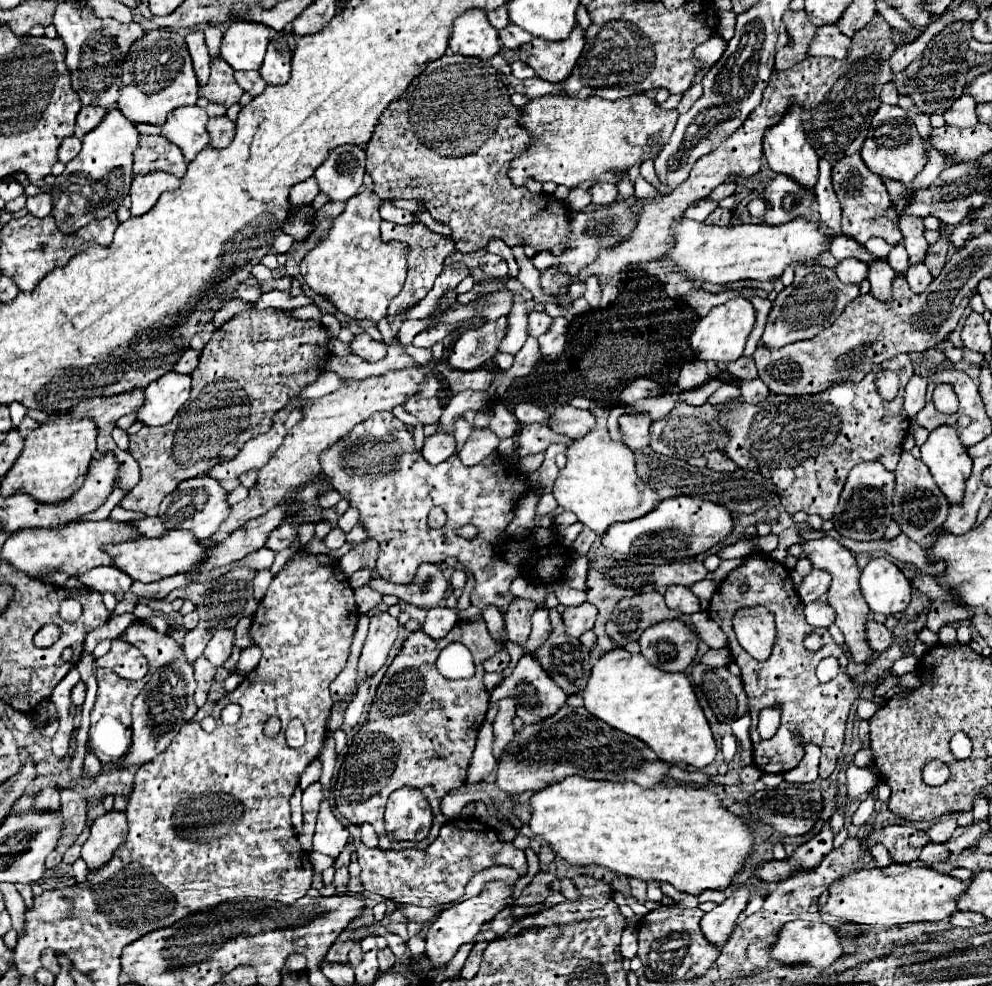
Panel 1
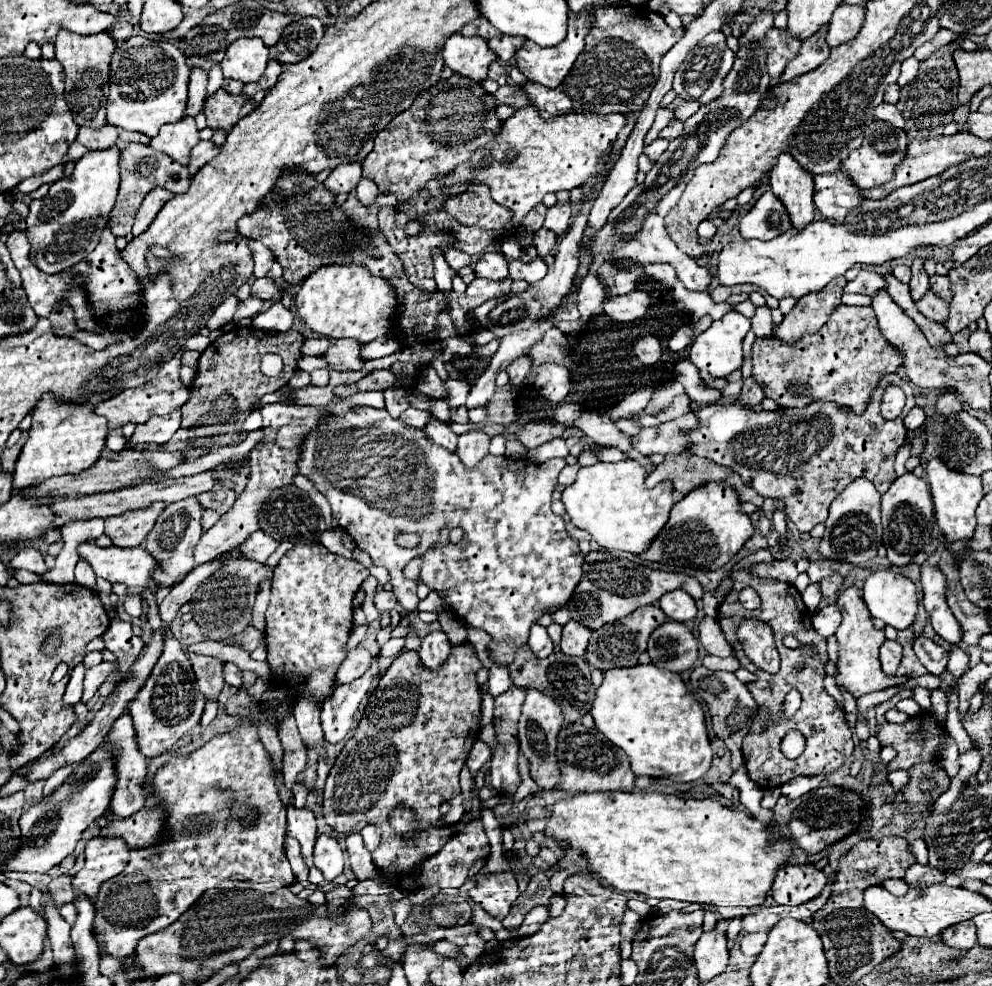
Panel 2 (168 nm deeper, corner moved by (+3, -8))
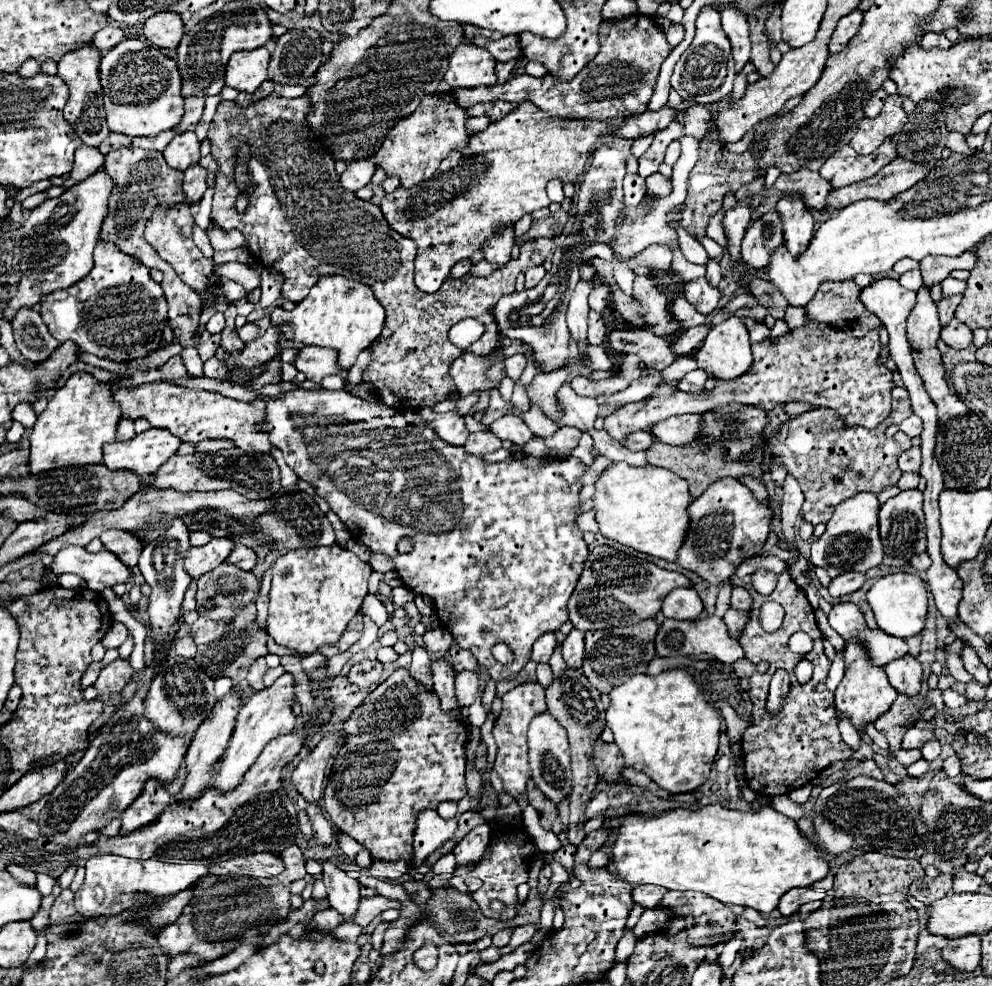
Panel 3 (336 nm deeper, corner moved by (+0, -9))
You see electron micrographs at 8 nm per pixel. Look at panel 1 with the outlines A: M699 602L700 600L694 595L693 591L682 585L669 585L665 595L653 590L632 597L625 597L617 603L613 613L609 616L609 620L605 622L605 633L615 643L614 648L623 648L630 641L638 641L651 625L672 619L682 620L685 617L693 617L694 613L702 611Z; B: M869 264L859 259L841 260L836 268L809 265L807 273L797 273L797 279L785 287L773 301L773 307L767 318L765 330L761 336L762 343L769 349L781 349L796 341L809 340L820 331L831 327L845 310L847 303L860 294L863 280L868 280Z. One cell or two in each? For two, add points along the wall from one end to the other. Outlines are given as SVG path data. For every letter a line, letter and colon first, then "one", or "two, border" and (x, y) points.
A: two, border (664, 595), (665, 603), (671, 608), (679, 610), (685, 616)
B: two, border (834, 269), (835, 274), (841, 280), (846, 283), (855, 284), (859, 288)

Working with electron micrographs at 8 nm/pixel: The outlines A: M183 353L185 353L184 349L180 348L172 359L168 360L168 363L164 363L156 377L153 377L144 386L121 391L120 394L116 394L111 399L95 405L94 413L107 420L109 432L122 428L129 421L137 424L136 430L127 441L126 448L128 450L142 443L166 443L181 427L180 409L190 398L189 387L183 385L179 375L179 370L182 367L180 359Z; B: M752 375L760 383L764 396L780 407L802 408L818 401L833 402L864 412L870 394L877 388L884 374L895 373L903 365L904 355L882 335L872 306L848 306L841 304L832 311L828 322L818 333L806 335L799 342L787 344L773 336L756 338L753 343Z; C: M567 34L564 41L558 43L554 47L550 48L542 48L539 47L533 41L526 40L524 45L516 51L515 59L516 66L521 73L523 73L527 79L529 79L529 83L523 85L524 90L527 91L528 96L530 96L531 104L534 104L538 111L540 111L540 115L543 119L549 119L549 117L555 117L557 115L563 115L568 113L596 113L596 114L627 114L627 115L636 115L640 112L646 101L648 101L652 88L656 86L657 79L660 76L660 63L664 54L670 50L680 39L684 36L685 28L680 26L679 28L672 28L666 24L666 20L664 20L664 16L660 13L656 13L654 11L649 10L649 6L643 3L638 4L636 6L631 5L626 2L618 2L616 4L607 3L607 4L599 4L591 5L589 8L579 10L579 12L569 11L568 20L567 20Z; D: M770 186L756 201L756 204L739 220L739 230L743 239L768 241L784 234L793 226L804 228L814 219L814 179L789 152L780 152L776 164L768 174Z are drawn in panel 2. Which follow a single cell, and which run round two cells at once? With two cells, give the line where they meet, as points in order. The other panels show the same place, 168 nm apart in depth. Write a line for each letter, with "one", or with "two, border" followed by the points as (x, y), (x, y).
A: two, border (179, 409), (175, 408), (166, 414), (154, 414), (137, 424)
B: one
C: two, border (590, 7), (592, 21), (584, 37), (583, 48), (561, 82), (552, 88), (529, 82)
D: two, border (769, 188), (784, 205), (792, 226)

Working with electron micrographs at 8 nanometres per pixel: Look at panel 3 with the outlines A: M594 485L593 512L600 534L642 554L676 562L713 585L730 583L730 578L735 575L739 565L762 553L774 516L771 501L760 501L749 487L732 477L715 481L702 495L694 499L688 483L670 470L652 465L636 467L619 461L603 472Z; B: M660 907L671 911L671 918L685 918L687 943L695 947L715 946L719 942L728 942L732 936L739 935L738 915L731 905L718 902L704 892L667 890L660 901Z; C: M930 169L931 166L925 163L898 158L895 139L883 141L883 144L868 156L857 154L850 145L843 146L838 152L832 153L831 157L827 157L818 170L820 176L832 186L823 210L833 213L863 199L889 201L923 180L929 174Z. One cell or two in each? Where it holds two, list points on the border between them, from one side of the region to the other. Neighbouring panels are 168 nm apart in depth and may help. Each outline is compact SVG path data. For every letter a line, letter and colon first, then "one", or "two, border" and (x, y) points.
A: two, border (694, 499), (687, 507), (690, 522), (684, 541), (678, 550), (676, 561)
B: one
C: two, border (896, 157), (869, 178), (832, 189)

